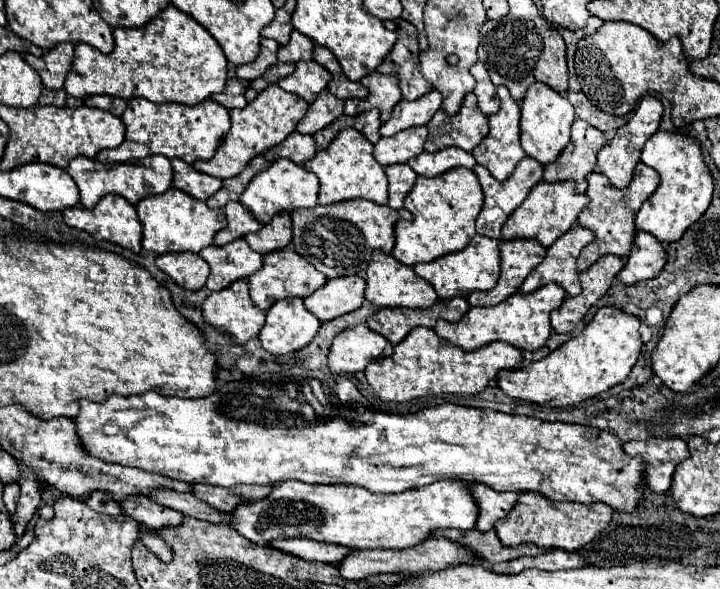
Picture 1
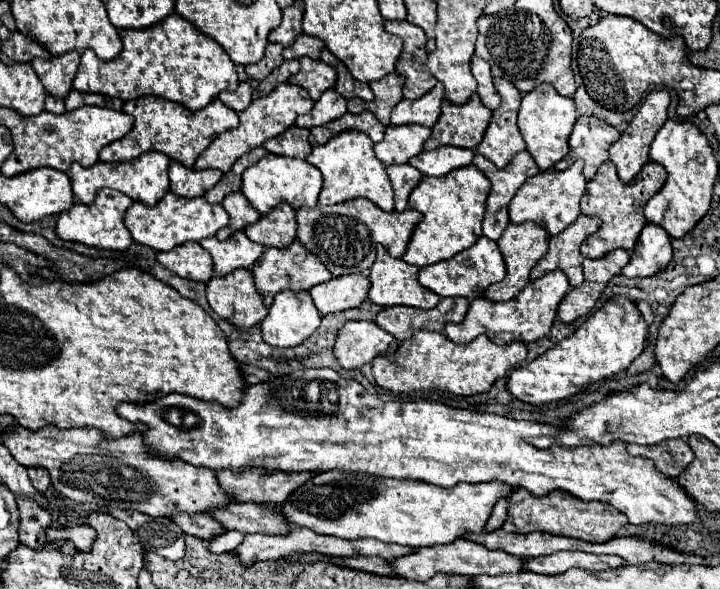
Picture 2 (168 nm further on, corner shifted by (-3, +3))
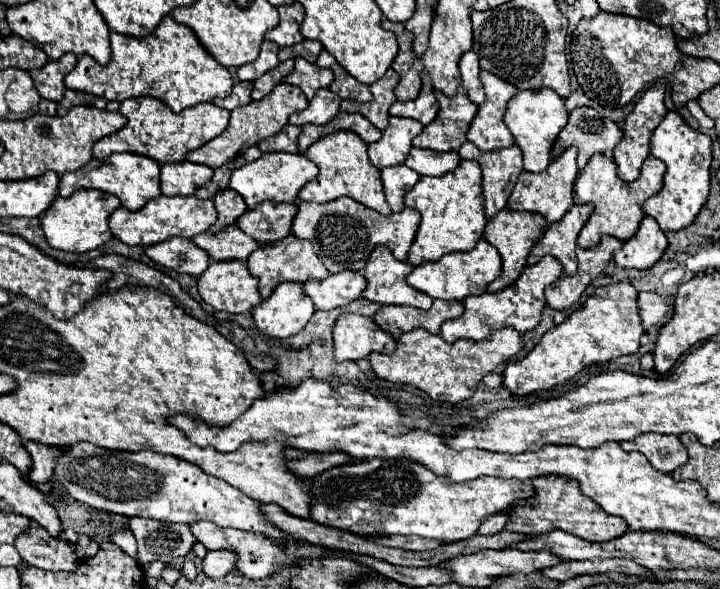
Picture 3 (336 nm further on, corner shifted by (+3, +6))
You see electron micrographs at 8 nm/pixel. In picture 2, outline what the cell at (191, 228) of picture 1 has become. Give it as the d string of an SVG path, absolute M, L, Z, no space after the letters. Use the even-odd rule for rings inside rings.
M168 192L156 206L134 202L128 208L124 222L136 242L166 252L184 242L200 242L202 238L214 236L220 228L230 222L230 218L220 204L210 204L206 202L206 198L182 198Z

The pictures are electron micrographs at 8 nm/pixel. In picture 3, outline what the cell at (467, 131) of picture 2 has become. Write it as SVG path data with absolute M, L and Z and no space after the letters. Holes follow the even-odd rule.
M458 87L454 97L448 97L434 89L434 95L440 103L440 111L436 119L422 129L418 137L414 137L412 145L432 151L458 151L462 143L466 143L466 131L478 111L466 91Z

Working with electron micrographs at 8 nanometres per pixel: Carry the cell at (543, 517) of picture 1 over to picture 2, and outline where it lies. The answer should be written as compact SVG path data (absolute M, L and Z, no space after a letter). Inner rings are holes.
M516 488L510 496L508 518L504 522L506 532L528 534L528 532L546 532L554 536L570 536L586 542L606 542L616 536L616 532L626 524L626 516L616 508L610 508L602 502L582 502L566 492L550 492L548 496L536 498L524 488Z

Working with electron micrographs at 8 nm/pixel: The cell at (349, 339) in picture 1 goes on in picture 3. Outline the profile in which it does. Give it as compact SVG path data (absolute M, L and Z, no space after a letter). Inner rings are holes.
M342 313L334 325L334 359L358 361L370 353L392 353L396 341L390 333L382 331L372 317Z

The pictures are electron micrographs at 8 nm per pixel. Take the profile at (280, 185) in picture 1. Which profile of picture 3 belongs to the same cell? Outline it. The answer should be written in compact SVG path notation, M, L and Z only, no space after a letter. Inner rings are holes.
M268 153L262 155L254 163L246 163L238 167L230 177L230 189L240 193L248 205L254 209L262 201L276 201L276 203L294 203L298 199L298 191L318 175L316 163L312 163L302 153Z

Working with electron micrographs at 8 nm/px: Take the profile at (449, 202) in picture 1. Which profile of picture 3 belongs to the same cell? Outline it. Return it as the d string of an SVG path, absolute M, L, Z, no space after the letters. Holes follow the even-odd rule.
M460 161L460 165L442 177L420 177L412 191L406 193L404 205L418 209L422 215L416 239L410 247L408 261L420 265L436 261L452 251L470 251L482 239L486 227L482 171L476 161Z

